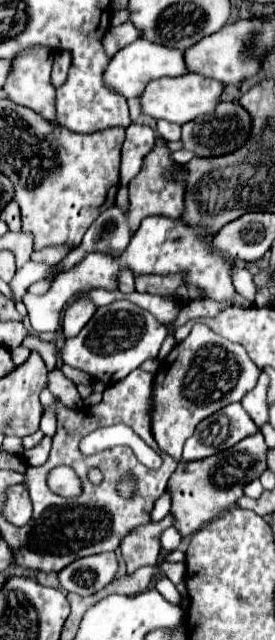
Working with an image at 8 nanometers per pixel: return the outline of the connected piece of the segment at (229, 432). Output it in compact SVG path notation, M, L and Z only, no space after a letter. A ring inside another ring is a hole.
M242 404L224 406L224 410L204 418L204 422L196 426L192 438L184 444L180 462L194 462L218 454L256 432L258 428Z

